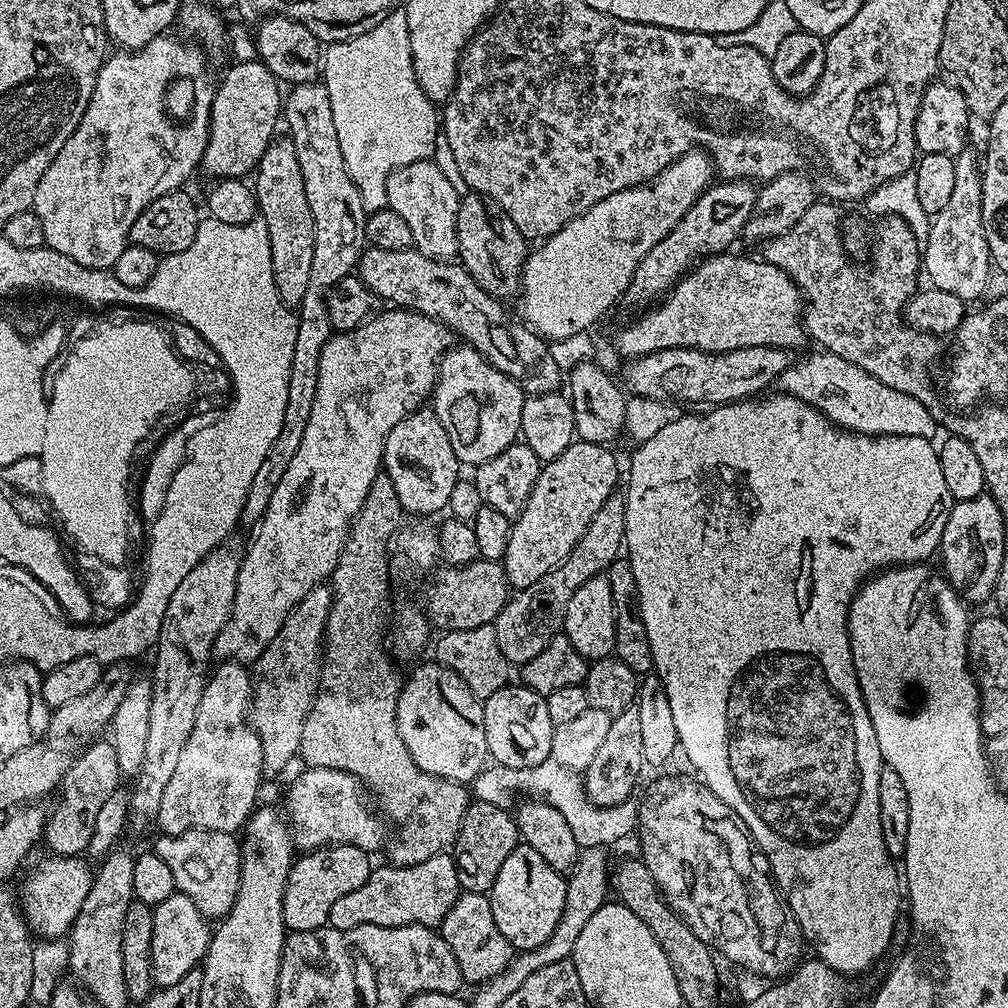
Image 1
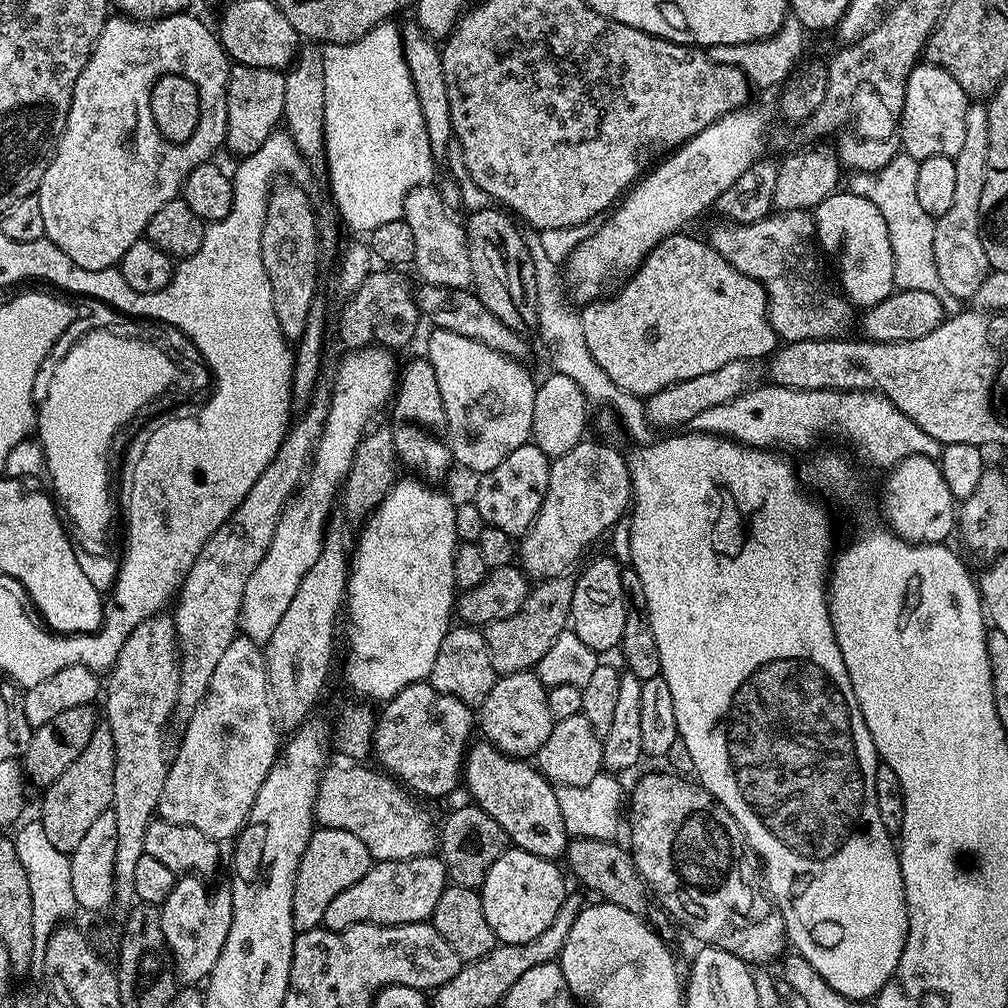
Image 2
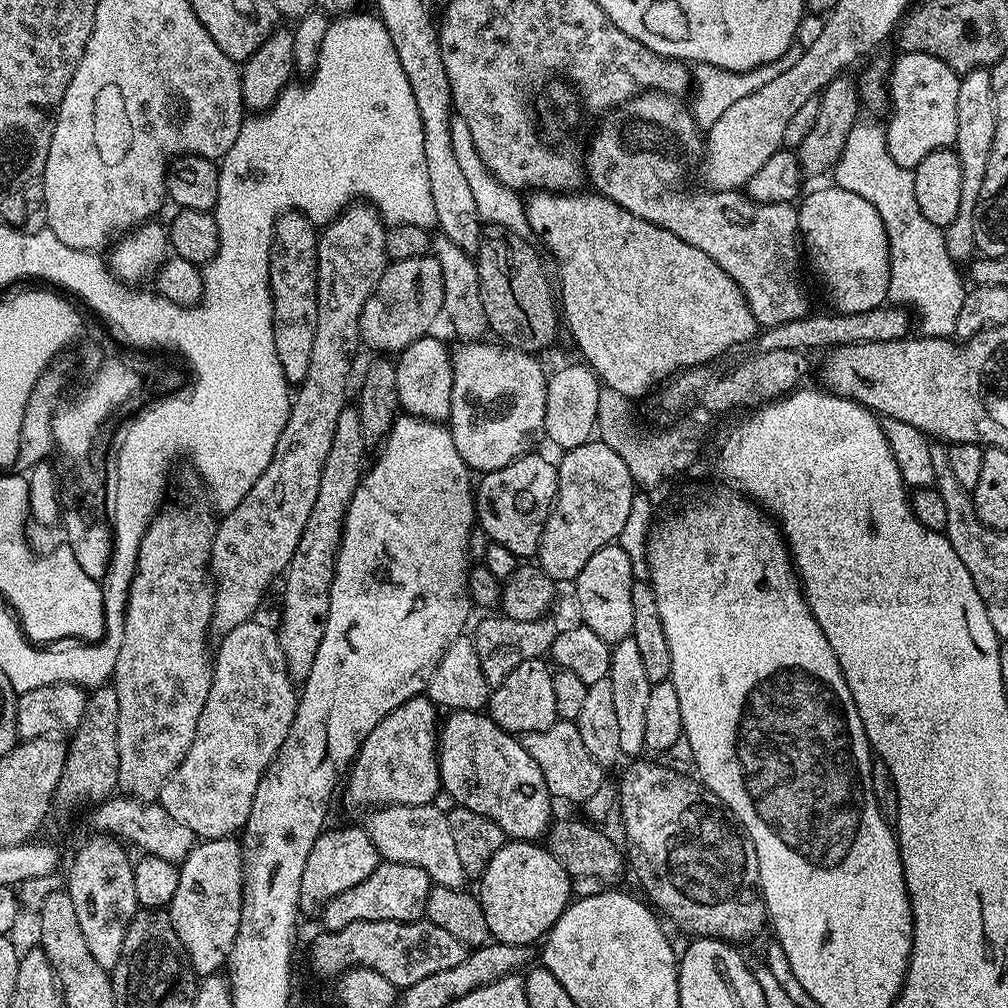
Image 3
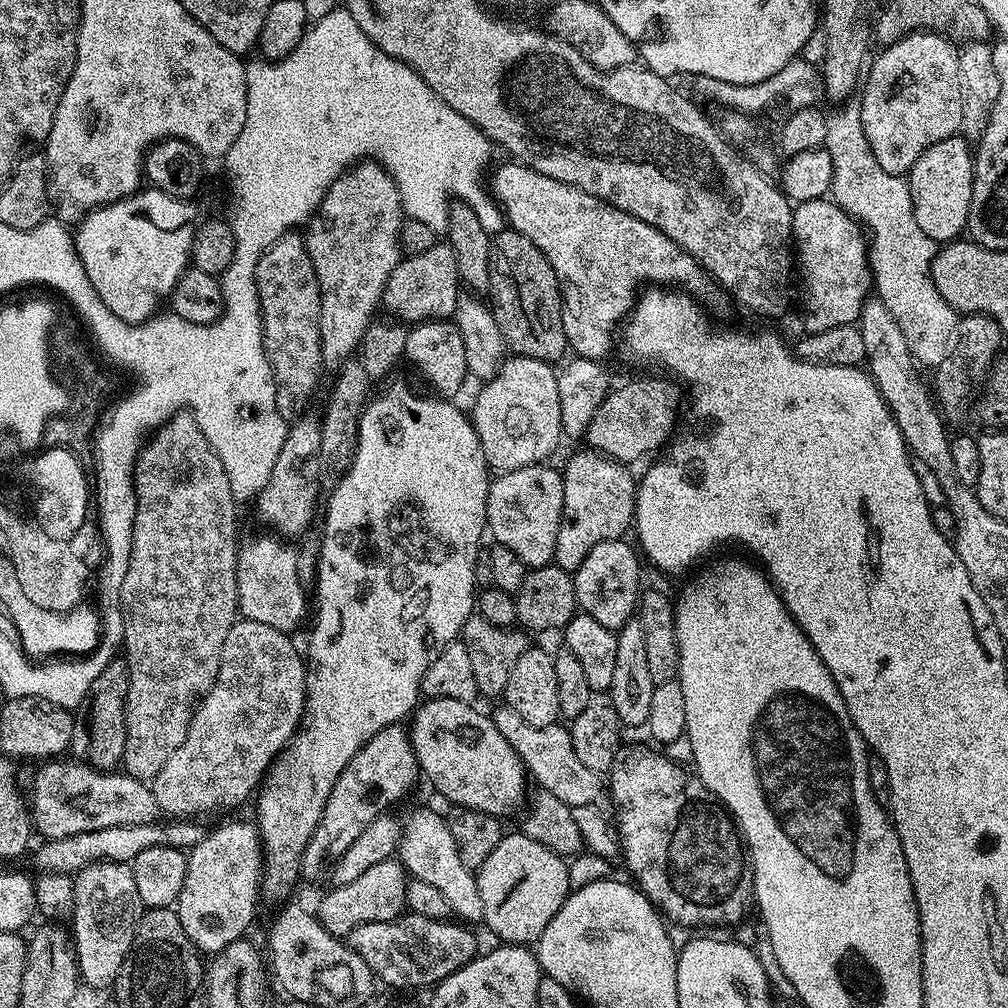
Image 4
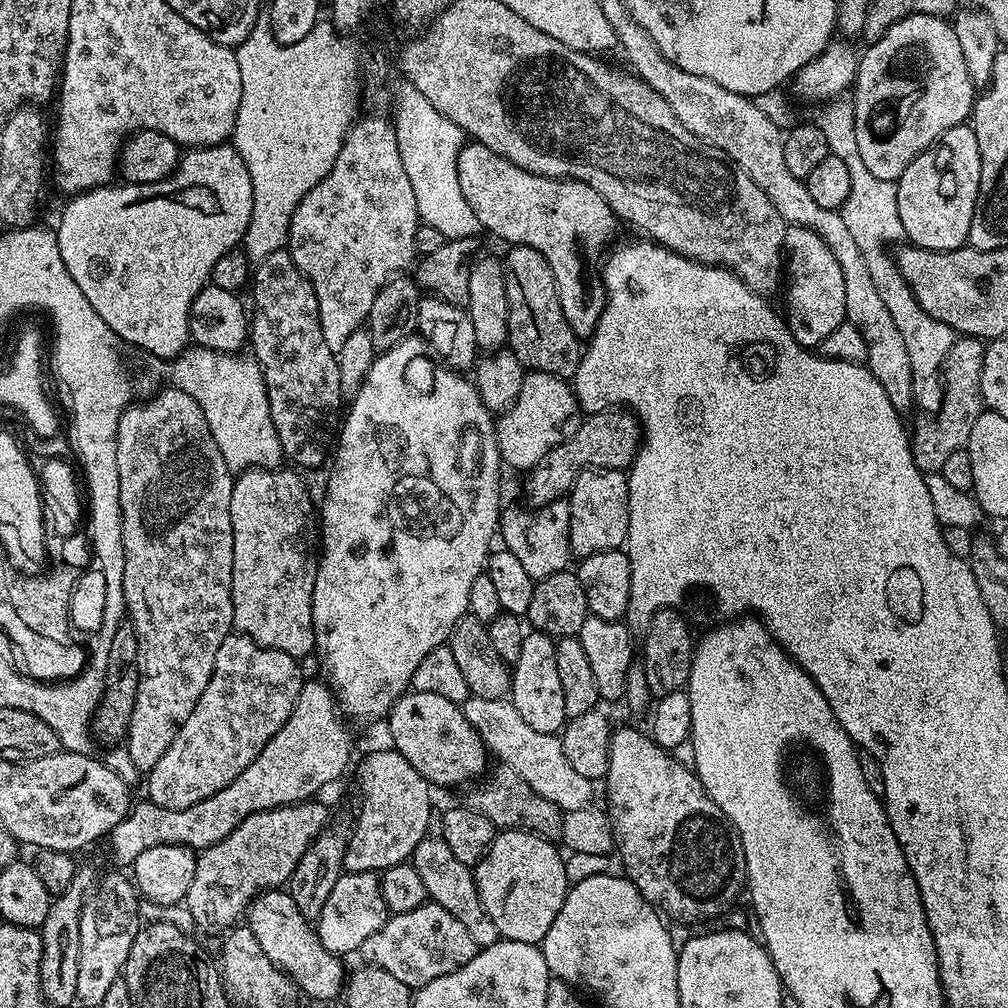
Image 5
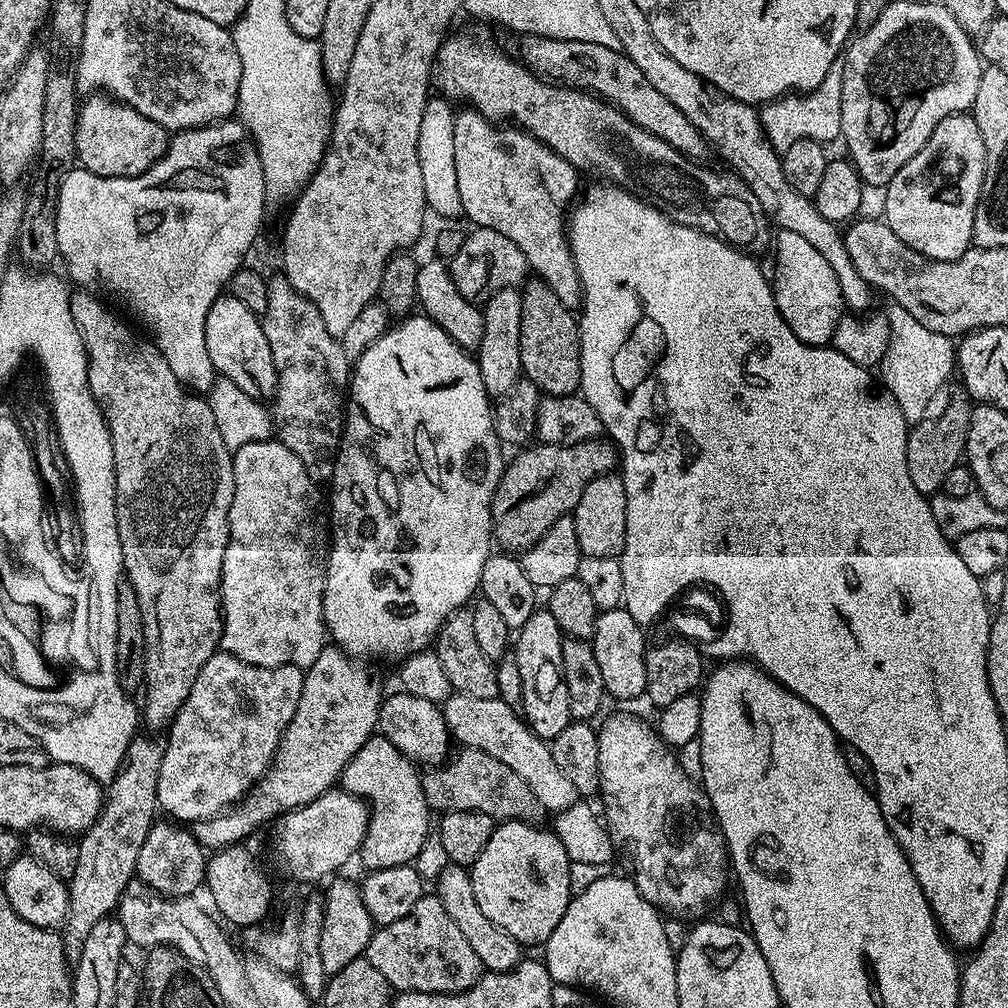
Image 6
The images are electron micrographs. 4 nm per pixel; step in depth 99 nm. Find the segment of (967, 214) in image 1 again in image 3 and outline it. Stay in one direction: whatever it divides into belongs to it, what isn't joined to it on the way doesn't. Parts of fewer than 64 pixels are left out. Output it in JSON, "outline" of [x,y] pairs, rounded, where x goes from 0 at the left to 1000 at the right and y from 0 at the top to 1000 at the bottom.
{"outline":[[[968,67],[965,71],[955,72],[950,85],[950,133],[946,144],[950,161],[954,161],[954,200],[950,204],[950,212],[937,227],[938,248],[947,260],[963,259],[968,250],[966,204],[970,200],[970,192],[974,192],[974,181],[978,181],[978,161],[982,161],[987,128],[988,94],[984,88],[983,70]]]}

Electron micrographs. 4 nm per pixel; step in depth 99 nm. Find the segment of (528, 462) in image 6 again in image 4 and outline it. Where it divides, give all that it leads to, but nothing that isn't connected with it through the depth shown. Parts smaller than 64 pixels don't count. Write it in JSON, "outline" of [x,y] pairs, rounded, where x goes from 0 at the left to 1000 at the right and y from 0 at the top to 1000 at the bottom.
{"outline":[[[627,377],[616,385],[608,384],[584,412],[587,414],[584,417],[582,414],[582,443],[612,458],[635,456],[646,448],[654,449],[672,428],[671,412],[675,405],[677,409],[676,386],[674,389],[672,382],[667,381],[659,377]]]}

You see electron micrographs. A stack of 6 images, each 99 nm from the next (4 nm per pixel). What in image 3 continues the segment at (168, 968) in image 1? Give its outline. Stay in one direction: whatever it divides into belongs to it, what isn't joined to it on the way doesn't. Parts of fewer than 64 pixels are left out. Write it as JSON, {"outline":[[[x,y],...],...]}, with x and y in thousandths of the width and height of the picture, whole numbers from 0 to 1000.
{"outline":[[[237,832],[203,833],[188,843],[185,852],[177,858],[179,870],[177,883],[166,899],[167,910],[181,935],[183,945],[195,969],[214,965],[225,957],[226,944],[236,927],[236,915],[240,911],[240,887],[242,886],[242,851]]]}

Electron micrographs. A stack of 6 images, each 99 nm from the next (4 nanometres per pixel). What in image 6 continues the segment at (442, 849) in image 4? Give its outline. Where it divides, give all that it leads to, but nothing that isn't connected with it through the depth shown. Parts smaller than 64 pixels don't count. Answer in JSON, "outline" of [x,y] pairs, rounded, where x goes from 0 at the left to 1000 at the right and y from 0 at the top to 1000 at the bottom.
{"outline":[[[445,859],[440,862],[438,869],[431,874],[431,887],[442,899],[442,905],[446,911],[450,911],[454,923],[458,923],[458,928],[462,935],[470,941],[470,946],[474,946],[477,957],[485,964],[505,964],[511,960],[518,951],[518,938],[509,929],[504,929],[502,923],[490,919],[482,907],[478,907],[474,900],[474,891],[470,891],[470,879],[468,878],[468,867],[463,860]]]}

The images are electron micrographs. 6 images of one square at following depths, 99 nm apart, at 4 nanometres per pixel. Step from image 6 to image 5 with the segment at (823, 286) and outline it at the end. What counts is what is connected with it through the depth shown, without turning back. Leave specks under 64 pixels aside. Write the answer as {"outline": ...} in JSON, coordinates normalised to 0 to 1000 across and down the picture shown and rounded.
{"outline":[[[788,222],[778,227],[780,251],[780,290],[782,310],[780,320],[794,344],[809,346],[839,317],[839,284],[831,256],[819,244],[817,235],[808,228]]]}

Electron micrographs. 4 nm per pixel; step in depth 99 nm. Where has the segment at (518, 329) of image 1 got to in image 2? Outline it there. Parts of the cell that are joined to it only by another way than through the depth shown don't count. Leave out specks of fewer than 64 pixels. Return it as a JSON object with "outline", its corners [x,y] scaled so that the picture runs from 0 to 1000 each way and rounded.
{"outline":[[[421,282],[418,287],[413,290],[413,301],[417,303],[418,311],[430,317],[428,320],[432,324],[450,327],[450,331],[458,331],[461,335],[470,335],[470,339],[478,339],[478,343],[486,343],[486,347],[494,347],[494,351],[507,357],[523,358],[524,341],[520,338],[523,336],[517,330],[506,327],[506,323],[494,319],[494,315],[478,304],[471,289],[437,286],[434,282]]]}

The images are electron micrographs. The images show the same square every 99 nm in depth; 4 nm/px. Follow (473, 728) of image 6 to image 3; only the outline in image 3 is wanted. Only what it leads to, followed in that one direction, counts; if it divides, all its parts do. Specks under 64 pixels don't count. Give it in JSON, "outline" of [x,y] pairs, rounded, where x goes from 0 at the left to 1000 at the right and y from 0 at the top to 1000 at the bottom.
{"outline":[[[553,713],[546,724],[519,727],[518,737],[522,748],[534,756],[534,764],[538,764],[538,772],[542,772],[542,780],[553,795],[574,794],[580,796],[594,782],[601,778],[600,759],[589,756],[577,737],[577,728],[573,728],[573,720],[565,714]]]}

